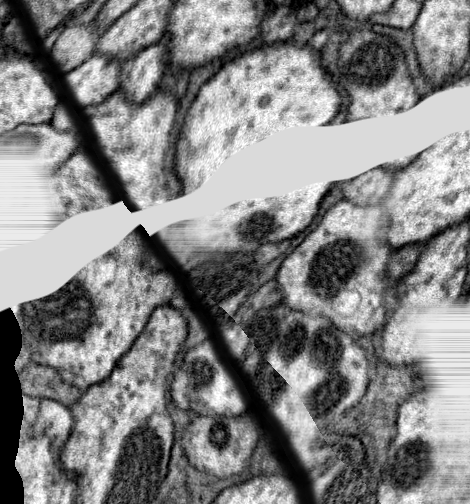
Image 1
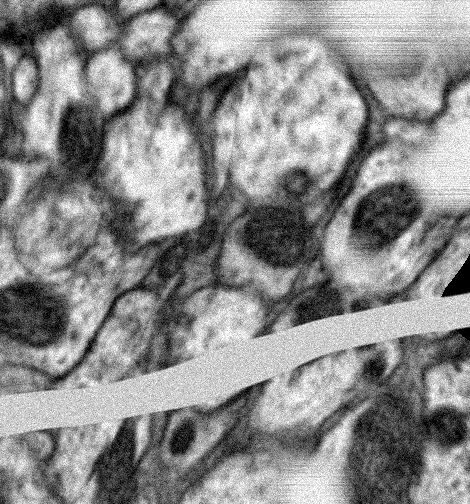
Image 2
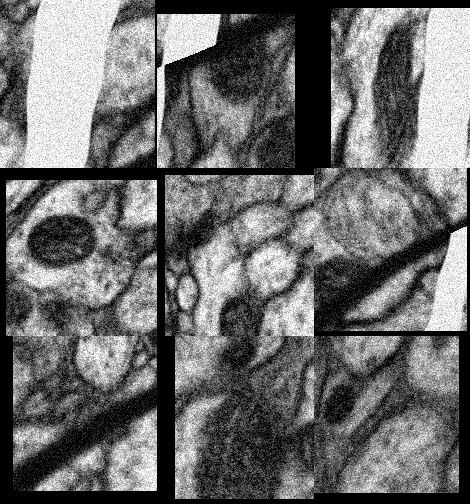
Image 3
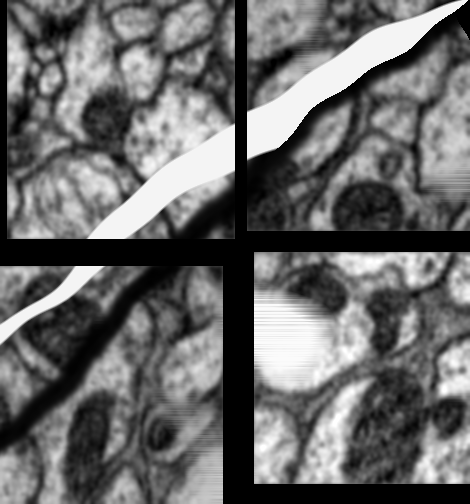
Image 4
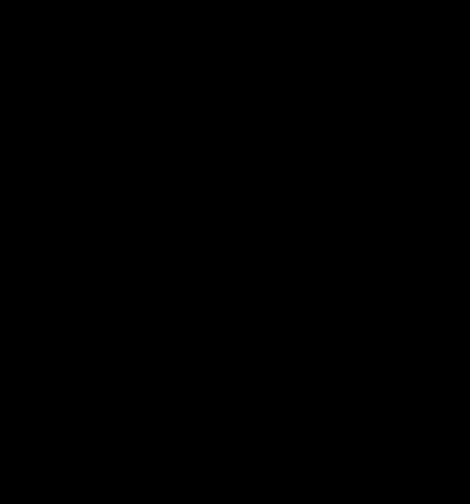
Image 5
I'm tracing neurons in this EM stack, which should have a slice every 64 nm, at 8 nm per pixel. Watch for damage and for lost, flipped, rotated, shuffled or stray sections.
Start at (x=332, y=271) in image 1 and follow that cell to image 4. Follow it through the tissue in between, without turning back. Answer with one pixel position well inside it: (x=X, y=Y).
(x=367, y=217)

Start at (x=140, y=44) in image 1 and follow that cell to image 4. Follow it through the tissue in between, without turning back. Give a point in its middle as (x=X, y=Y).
(x=195, y=20)

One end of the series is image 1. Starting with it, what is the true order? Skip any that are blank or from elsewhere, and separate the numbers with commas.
1, 2, 3, 4

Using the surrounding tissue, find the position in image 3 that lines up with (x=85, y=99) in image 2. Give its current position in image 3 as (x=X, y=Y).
(x=242, y=294)

